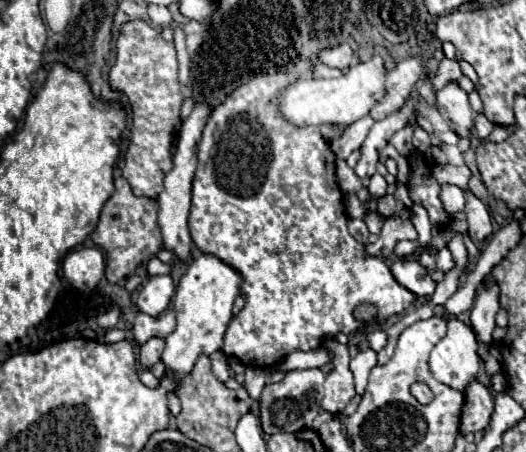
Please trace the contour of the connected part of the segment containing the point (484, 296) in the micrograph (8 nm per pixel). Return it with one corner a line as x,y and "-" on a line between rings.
481,285
471,309
471,327
477,339
485,345
491,345
491,335
495,329
495,315
499,311
497,285

